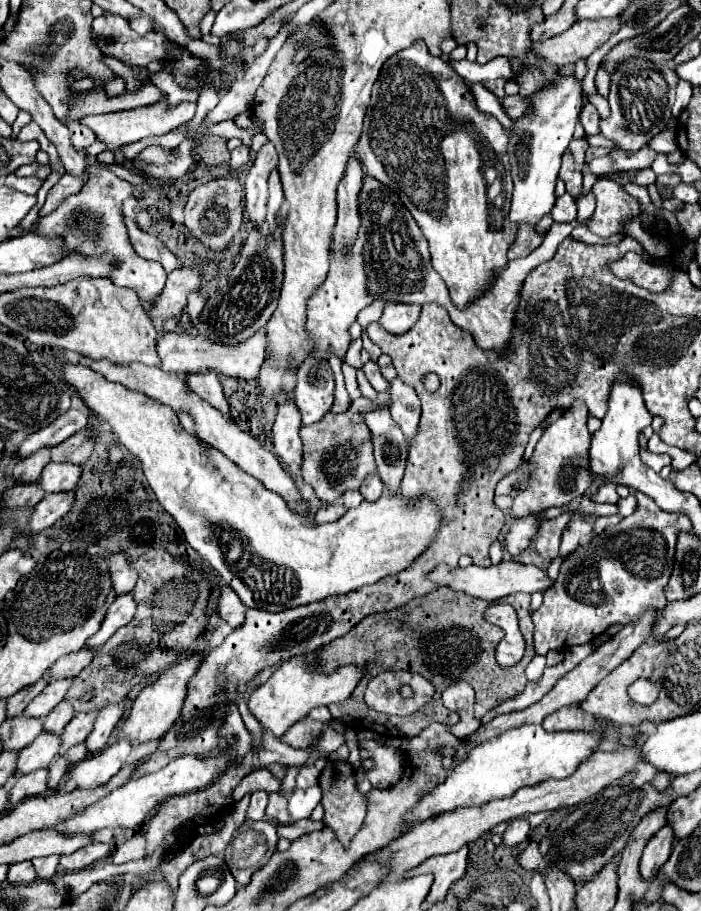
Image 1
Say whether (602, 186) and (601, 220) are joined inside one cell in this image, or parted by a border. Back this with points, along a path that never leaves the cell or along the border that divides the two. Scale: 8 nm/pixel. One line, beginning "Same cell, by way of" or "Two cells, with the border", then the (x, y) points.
Same cell, by way of (609, 191), (608, 213)

